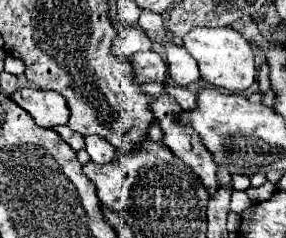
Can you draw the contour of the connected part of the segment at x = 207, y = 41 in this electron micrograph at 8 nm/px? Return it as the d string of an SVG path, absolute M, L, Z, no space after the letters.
M226 26L226 28L194 28L192 32L188 32L184 36L184 48L198 62L200 76L208 84L220 86L226 92L238 94L238 92L250 88L258 76L252 44L230 26Z

